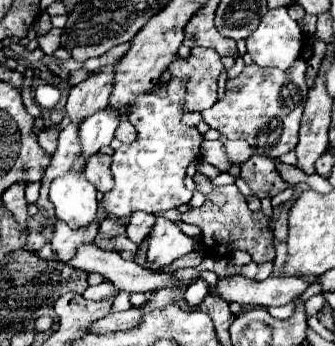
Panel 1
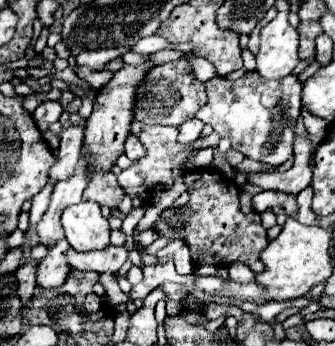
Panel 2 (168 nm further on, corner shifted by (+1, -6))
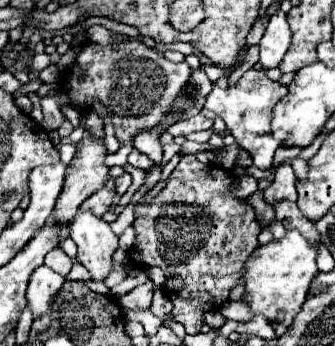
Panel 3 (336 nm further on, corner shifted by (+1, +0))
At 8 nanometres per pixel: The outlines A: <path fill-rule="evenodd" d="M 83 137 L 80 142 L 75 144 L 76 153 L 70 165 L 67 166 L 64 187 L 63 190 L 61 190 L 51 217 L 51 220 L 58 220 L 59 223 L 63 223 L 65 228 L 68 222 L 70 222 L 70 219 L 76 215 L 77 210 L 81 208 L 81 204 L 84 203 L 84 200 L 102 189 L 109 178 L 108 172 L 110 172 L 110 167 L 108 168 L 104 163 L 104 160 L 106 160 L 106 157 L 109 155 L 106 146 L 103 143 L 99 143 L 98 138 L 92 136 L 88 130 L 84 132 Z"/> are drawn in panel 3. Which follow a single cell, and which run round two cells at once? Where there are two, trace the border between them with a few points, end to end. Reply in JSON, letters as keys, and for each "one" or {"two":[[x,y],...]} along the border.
{"A":"one"}

